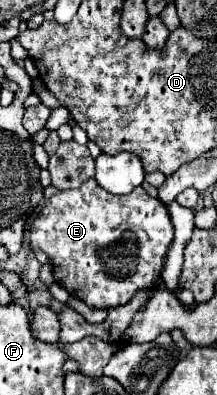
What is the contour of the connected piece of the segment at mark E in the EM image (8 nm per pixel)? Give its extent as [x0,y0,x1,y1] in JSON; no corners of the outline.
[30,178,172,308]

